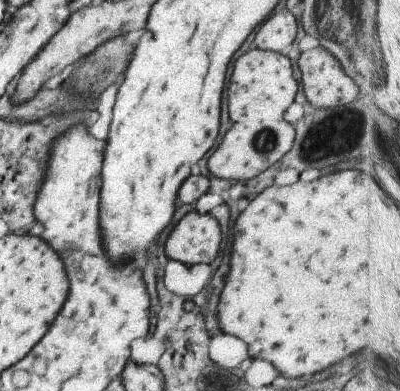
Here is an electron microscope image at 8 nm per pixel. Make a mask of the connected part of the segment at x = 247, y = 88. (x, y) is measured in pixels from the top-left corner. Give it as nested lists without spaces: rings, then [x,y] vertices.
[[[248,50],[236,58],[226,86],[226,112],[232,127],[208,156],[208,171],[215,178],[242,183],[279,162],[292,148],[294,128],[281,115],[294,100],[296,80],[287,57],[281,53]]]

